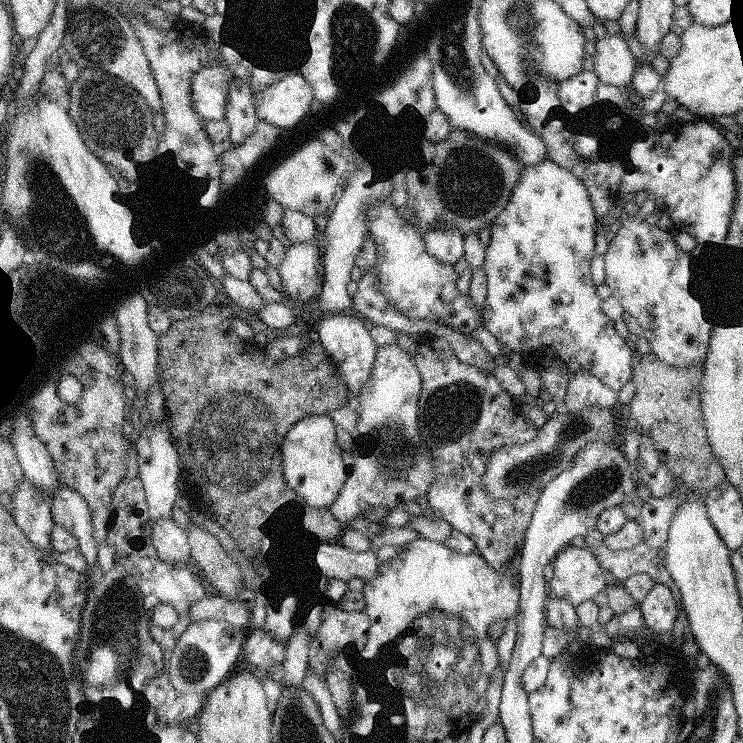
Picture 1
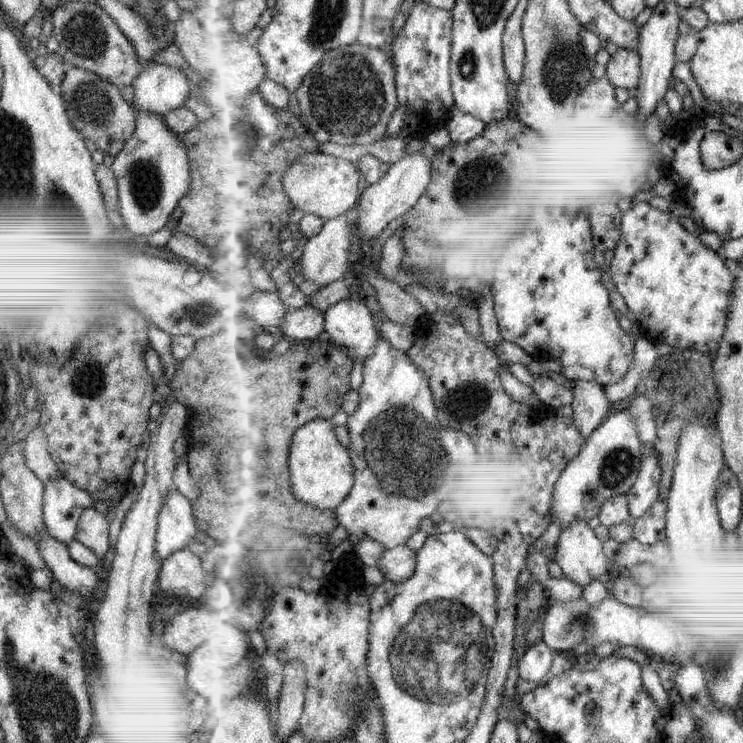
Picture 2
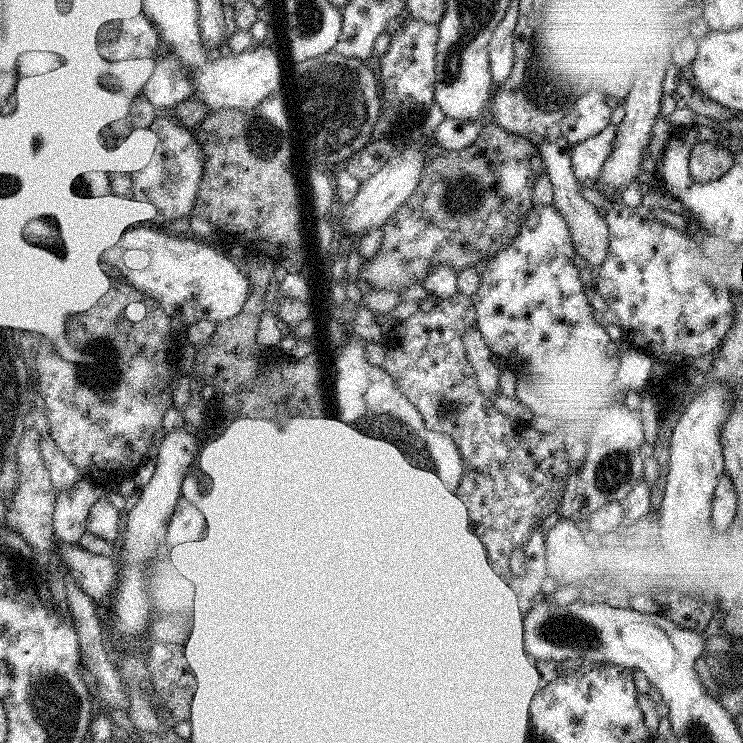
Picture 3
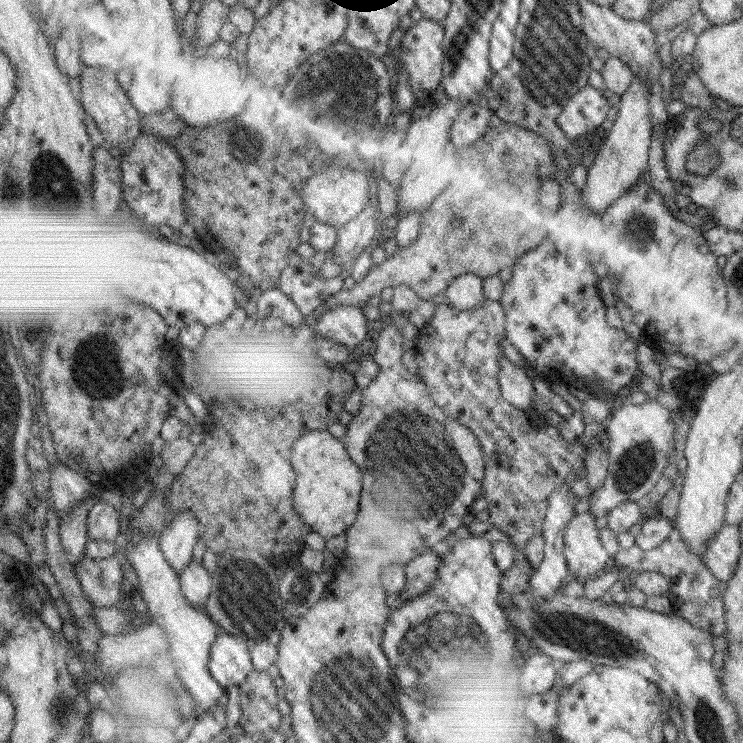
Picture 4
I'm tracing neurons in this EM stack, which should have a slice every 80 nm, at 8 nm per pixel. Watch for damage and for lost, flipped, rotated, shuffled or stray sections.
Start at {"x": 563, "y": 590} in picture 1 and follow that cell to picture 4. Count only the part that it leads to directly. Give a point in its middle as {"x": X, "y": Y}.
{"x": 585, "y": 555}

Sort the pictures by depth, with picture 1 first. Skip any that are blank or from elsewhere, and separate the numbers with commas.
1, 2, 3, 4

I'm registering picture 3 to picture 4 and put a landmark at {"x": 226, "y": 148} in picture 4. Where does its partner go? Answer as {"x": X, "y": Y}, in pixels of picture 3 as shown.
{"x": 241, "y": 139}

